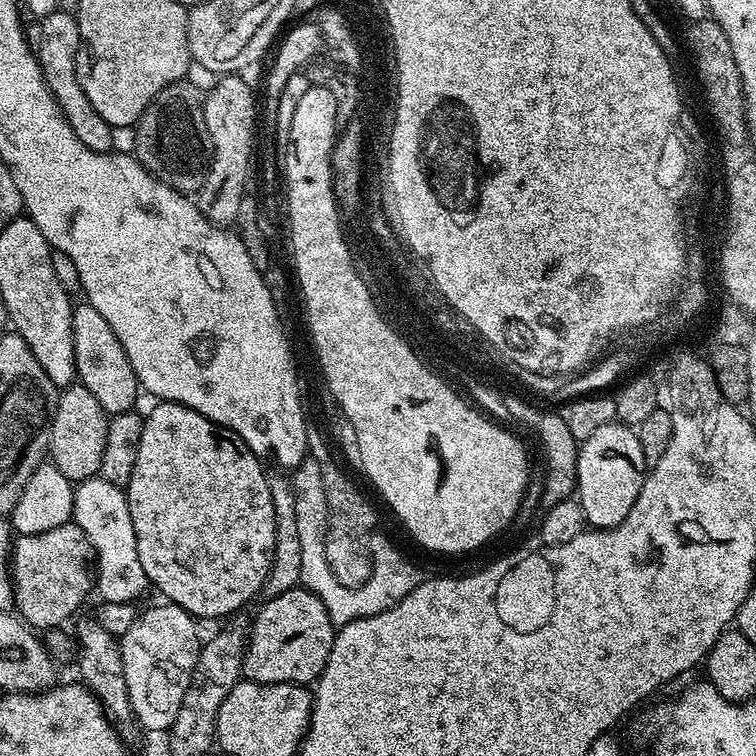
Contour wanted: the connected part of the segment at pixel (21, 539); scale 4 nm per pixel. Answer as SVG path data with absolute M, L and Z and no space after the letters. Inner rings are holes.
M74 522L54 526L54 530L46 530L42 534L29 536L17 535L12 545L10 561L12 573L12 594L14 608L21 620L33 630L56 630L63 620L68 620L83 604L84 599L94 588L94 568L90 563L90 549L86 534Z

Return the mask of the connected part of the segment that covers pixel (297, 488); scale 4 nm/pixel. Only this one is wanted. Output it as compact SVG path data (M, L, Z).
M316 462L299 464L291 473L290 479L296 495L294 498L295 521L298 522L299 549L302 550L300 584L309 592L313 592L322 602L322 606L326 606L326 614L330 614L331 622L335 627L392 608L398 602L402 602L402 598L406 598L406 594L410 594L410 590L416 588L422 579L422 573L388 540L382 541L380 548L374 549L373 552L371 549L370 560L373 560L373 564L368 581L361 588L347 588L336 577L337 573L329 566L324 553L330 525L330 513L320 473L320 464Z

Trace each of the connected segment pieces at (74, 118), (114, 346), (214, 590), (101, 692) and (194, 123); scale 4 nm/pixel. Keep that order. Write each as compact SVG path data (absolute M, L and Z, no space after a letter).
M57 10L54 14L43 17L39 24L40 33L37 34L36 40L34 36L34 51L50 94L58 102L74 134L82 138L87 148L95 152L111 152L113 127L106 122L106 118L102 118L102 114L98 114L98 110L94 110L94 106L90 106L90 98L86 98L86 90L82 90L78 78L78 65L82 60L82 41L75 15Z
M81 302L73 307L72 329L74 330L74 362L79 383L84 384L86 390L94 394L94 398L98 398L98 406L102 406L105 412L115 414L133 411L137 407L136 395L141 395L142 389L130 366L130 358L126 358L126 350L122 350L122 342L118 342L114 330L110 330L110 322L106 322L106 318L102 318L102 314L98 314L98 310L94 310L91 304Z
M167 402L153 403L153 408L146 412L142 426L142 442L138 442L138 459L134 461L134 474L130 474L130 482L126 485L126 495L130 506L130 522L134 522L134 538L138 538L138 562L142 562L142 570L146 570L146 578L153 589L161 592L163 599L169 604L177 604L194 618L205 616L212 620L215 616L228 616L239 610L243 604L260 596L263 583L270 574L271 562L274 558L275 516L274 503L271 502L269 473L264 473L261 457L248 449L246 442L229 428L223 428L210 418L198 414L181 404Z
M91 620L82 621L78 626L78 634L76 633L78 643L76 663L78 662L81 676L79 676L79 679L96 696L100 704L103 705L109 721L116 725L121 737L125 741L132 742L132 739L136 736L137 738L139 737L140 728L132 712L131 696L126 690L119 643L97 621Z
M187 78L166 86L146 106L146 110L136 121L136 151L134 153L140 165L154 178L158 178L166 186L185 194L199 193L204 179L212 166L212 143L210 134L206 130L206 118L204 117L205 93L196 88Z

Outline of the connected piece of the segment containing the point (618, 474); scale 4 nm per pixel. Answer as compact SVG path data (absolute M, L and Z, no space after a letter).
M613 422L594 430L579 445L578 478L575 495L584 511L584 519L592 528L613 528L630 514L630 506L644 485L646 465L642 458L639 435L626 424Z

